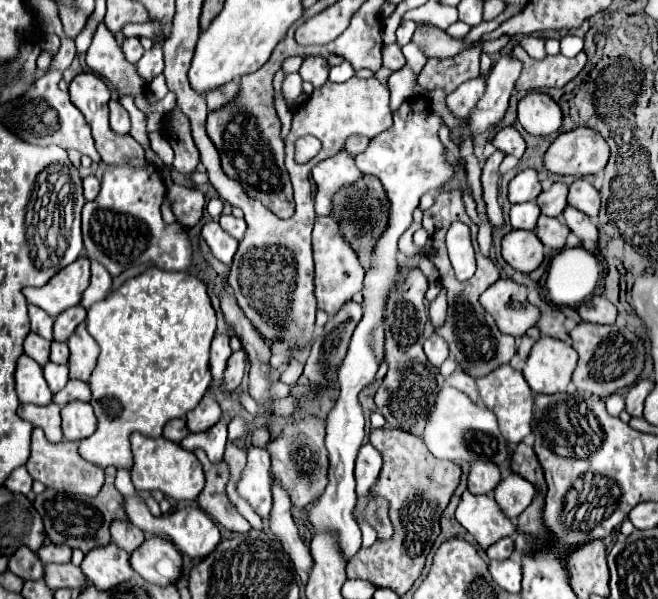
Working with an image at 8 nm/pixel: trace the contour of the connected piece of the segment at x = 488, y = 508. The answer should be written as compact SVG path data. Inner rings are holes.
M468 490L462 494L462 500L456 508L456 520L474 536L474 540L484 550L500 538L514 536L516 532L516 526L504 516L492 496L476 496Z

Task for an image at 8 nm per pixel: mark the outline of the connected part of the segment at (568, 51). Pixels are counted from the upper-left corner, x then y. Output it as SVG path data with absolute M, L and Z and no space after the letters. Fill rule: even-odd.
M566 36L566 38L562 38L560 54L568 56L568 58L574 58L578 52L582 52L582 46L584 46L584 38L580 38L580 36Z

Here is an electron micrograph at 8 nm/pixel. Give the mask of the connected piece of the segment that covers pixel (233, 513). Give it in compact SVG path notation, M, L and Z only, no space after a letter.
M202 448L194 450L194 454L202 462L204 474L206 474L206 486L198 496L198 504L200 504L200 498L202 498L200 506L226 530L248 532L250 530L248 520L236 510L236 506L226 496L226 484L230 480L228 464L224 460L220 464L212 464L208 460L208 456L204 456Z

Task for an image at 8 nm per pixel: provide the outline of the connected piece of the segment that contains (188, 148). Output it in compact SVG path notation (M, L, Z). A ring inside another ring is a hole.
M174 108L172 114L166 118L166 136L168 136L168 142L172 144L174 148L174 168L180 172L180 174L186 174L190 176L196 166L198 166L198 150L194 146L194 140L190 136L190 124L188 124L188 118L178 110Z

